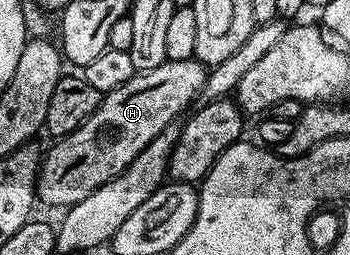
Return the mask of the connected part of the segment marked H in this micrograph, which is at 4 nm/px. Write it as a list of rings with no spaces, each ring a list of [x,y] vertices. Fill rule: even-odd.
[[[191,59],[187,61],[170,61],[166,62],[155,69],[147,69],[139,72],[128,83],[124,83],[124,87],[120,87],[116,91],[105,94],[102,98],[102,103],[92,116],[88,118],[83,125],[80,126],[74,133],[53,142],[54,146],[50,149],[50,154],[45,154],[41,170],[38,174],[38,184],[36,186],[36,197],[39,202],[42,201],[46,205],[62,205],[61,207],[69,207],[75,205],[80,199],[84,199],[88,195],[92,195],[92,191],[96,191],[104,183],[108,183],[112,179],[116,179],[116,175],[123,173],[128,167],[128,163],[132,163],[132,159],[136,159],[136,155],[140,155],[140,151],[144,151],[144,147],[148,147],[148,143],[152,143],[152,139],[156,139],[156,135],[160,135],[164,130],[171,128],[175,124],[174,120],[181,115],[182,111],[189,105],[190,100],[200,93],[200,77],[198,81],[198,69],[200,65],[197,60]]]

